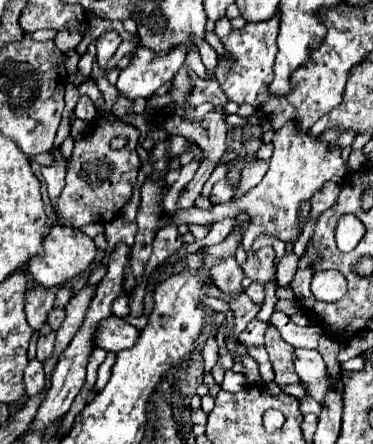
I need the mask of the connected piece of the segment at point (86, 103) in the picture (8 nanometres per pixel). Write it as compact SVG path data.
M80 96L74 109L77 118L94 122L97 118L97 109L88 96Z

